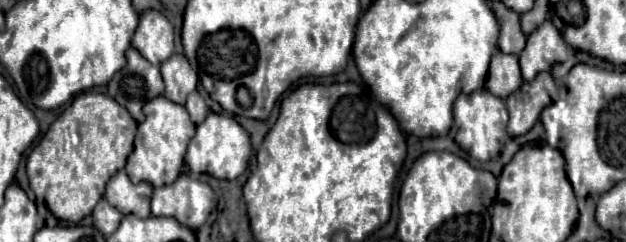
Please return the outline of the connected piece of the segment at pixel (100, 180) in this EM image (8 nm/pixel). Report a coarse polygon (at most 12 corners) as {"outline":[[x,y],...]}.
{"outline":[[90,91],[26,163],[37,211],[78,223],[124,169],[136,127]]}

